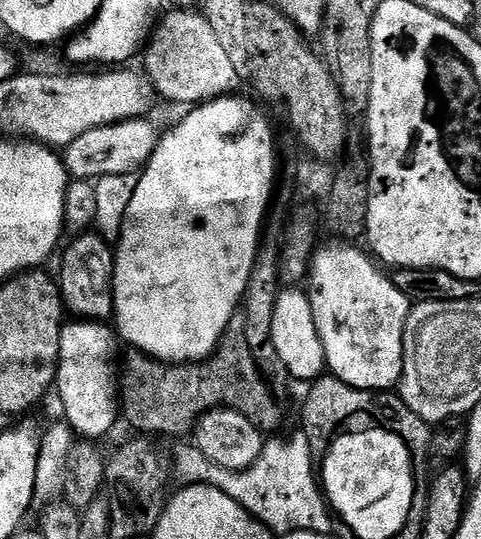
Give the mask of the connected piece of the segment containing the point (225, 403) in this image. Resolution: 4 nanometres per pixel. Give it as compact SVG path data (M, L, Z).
M242 316L233 318L214 354L205 361L164 363L148 353L131 351L128 354L122 358L119 374L121 417L133 428L140 429L143 432L140 434L155 435L151 433L163 433L166 429L190 434L199 419L213 409L232 409L245 415L264 435L274 434L274 429L283 421L283 409L271 394L272 386L253 359L249 343L245 343Z

